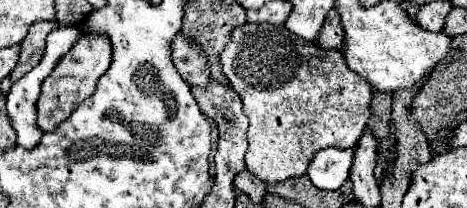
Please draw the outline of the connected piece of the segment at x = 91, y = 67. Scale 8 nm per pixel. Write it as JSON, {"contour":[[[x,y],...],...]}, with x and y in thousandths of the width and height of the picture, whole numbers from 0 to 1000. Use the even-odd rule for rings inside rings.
{"contour":[[[182,159],[169,178],[169,197],[156,216],[156,236],[118,313],[118,332],[105,351],[105,370],[92,389],[88,457],[79,486],[79,601],[92,630],[113,630],[135,591],[165,505],[173,505],[199,438],[221,361],[238,313],[238,207],[221,168],[195,168]]]}

